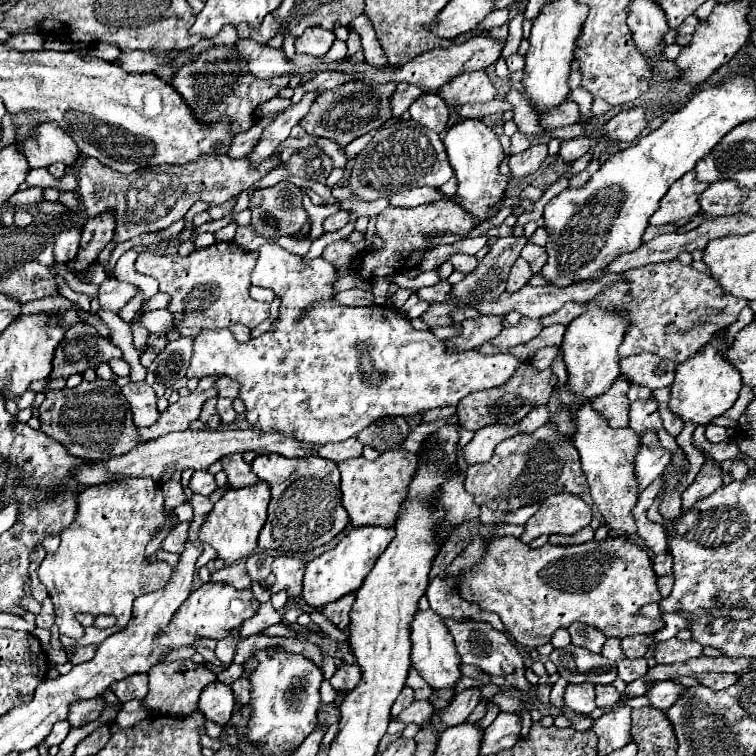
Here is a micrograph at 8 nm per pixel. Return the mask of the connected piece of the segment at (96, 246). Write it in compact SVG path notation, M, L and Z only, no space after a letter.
M100 213L96 217L90 217L82 227L82 243L76 261L70 261L68 267L72 271L86 269L92 261L96 261L98 253L112 241L112 233L116 227L116 219L110 213Z

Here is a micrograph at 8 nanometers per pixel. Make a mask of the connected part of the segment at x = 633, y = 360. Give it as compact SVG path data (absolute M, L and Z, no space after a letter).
M640 353L636 357L626 357L620 361L620 371L630 381L644 385L648 389L670 387L676 373L676 363L662 359L652 353Z

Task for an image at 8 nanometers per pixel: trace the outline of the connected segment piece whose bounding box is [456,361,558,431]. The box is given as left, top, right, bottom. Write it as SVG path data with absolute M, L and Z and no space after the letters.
M522 361L520 367L516 369L516 373L512 375L512 379L506 381L504 385L494 387L494 389L486 389L486 391L476 391L476 393L470 393L468 397L464 397L458 403L456 415L460 419L460 425L470 431L478 431L478 429L482 429L486 425L494 425L494 423L514 425L514 423L522 421L530 409L546 405L556 383L558 383L558 379L552 373L552 369L538 371L532 363Z

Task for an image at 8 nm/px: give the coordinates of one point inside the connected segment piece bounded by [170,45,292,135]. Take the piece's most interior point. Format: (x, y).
(217, 84)

